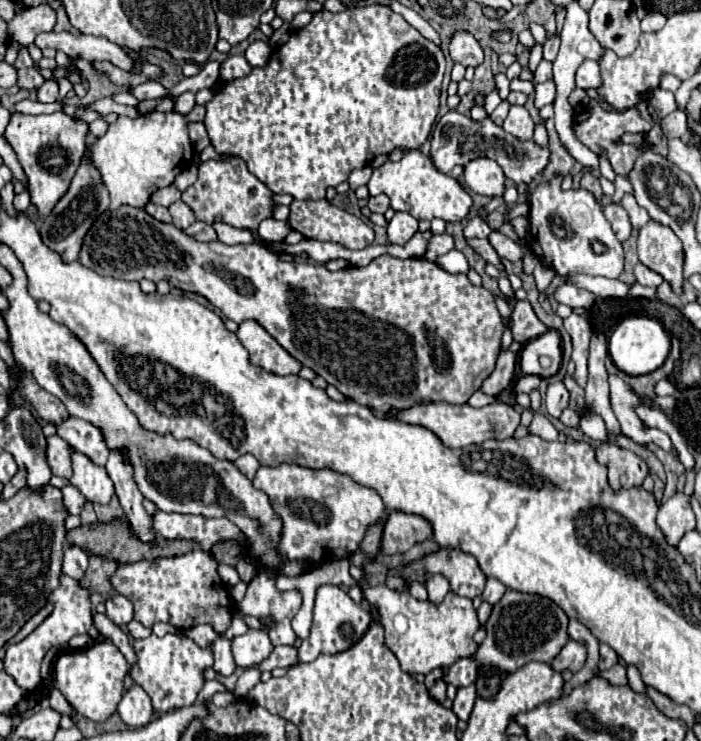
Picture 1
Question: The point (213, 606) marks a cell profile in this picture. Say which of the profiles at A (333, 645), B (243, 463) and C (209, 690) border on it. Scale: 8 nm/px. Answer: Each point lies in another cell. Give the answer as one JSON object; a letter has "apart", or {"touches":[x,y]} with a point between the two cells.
{"A":"apart","B":"apart","C":"apart"}

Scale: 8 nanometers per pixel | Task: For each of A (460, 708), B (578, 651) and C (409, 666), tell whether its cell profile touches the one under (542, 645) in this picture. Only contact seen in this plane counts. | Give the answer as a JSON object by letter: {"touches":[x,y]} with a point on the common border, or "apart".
{"A":{"touches":[466,685]},"B":{"touches":[559,650]},"C":{"touches":[463,657]}}

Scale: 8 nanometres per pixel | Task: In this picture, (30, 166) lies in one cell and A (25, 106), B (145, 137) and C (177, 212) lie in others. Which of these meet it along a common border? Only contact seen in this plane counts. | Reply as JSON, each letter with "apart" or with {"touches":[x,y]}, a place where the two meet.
{"A":{"touches":[38,113]},"B":{"touches":[86,146]},"C":"apart"}

